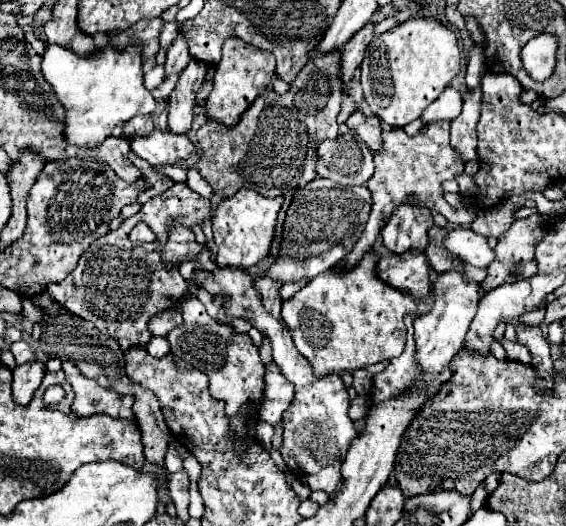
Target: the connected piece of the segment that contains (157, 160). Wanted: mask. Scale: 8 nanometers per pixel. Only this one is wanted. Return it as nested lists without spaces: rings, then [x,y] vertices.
[[[153,129],[147,135],[133,135],[129,139],[131,151],[137,153],[147,163],[161,165],[161,163],[175,163],[177,159],[187,159],[195,147],[187,139],[187,135],[167,133],[161,129]]]

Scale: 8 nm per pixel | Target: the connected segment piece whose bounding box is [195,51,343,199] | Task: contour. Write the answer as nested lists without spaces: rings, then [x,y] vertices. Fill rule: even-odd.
[[[339,51],[329,53],[325,57],[317,57],[317,61],[311,63],[311,67],[303,67],[295,81],[291,83],[291,89],[285,95],[277,95],[275,91],[267,89],[261,93],[249,109],[241,115],[237,125],[227,127],[217,123],[215,119],[207,119],[203,127],[197,131],[199,141],[199,161],[195,163],[195,169],[201,173],[201,177],[213,187],[213,191],[225,199],[237,193],[237,189],[253,189],[267,197],[283,195],[287,189],[297,189],[307,185],[307,181],[315,179],[315,163],[317,163],[317,145],[323,139],[337,137],[337,113],[341,109],[341,81],[337,79],[337,61]]]

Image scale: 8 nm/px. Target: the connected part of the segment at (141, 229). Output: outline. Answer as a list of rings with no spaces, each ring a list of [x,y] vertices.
[[[145,223],[137,225],[137,227],[129,233],[129,237],[131,237],[131,239],[139,239],[139,241],[153,241],[153,233],[151,233],[151,229],[149,229]]]

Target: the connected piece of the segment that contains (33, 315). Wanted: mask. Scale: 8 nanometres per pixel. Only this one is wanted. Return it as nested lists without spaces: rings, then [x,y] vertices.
[[[22,298],[22,312],[21,314],[25,316],[27,319],[32,321],[33,323],[41,323],[43,314],[41,313],[41,309],[35,308],[29,298]]]

